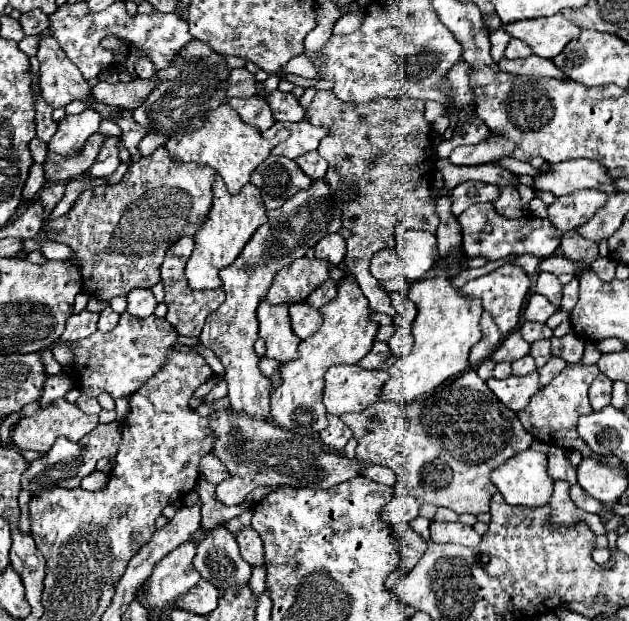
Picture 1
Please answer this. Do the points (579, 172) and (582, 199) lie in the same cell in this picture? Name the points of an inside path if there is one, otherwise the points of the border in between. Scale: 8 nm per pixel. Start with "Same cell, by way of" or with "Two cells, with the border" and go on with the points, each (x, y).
Two cells, with the border (556, 197), (572, 194), (574, 191), (584, 189), (597, 189), (600, 191), (605, 191), (605, 194), (608, 195)

